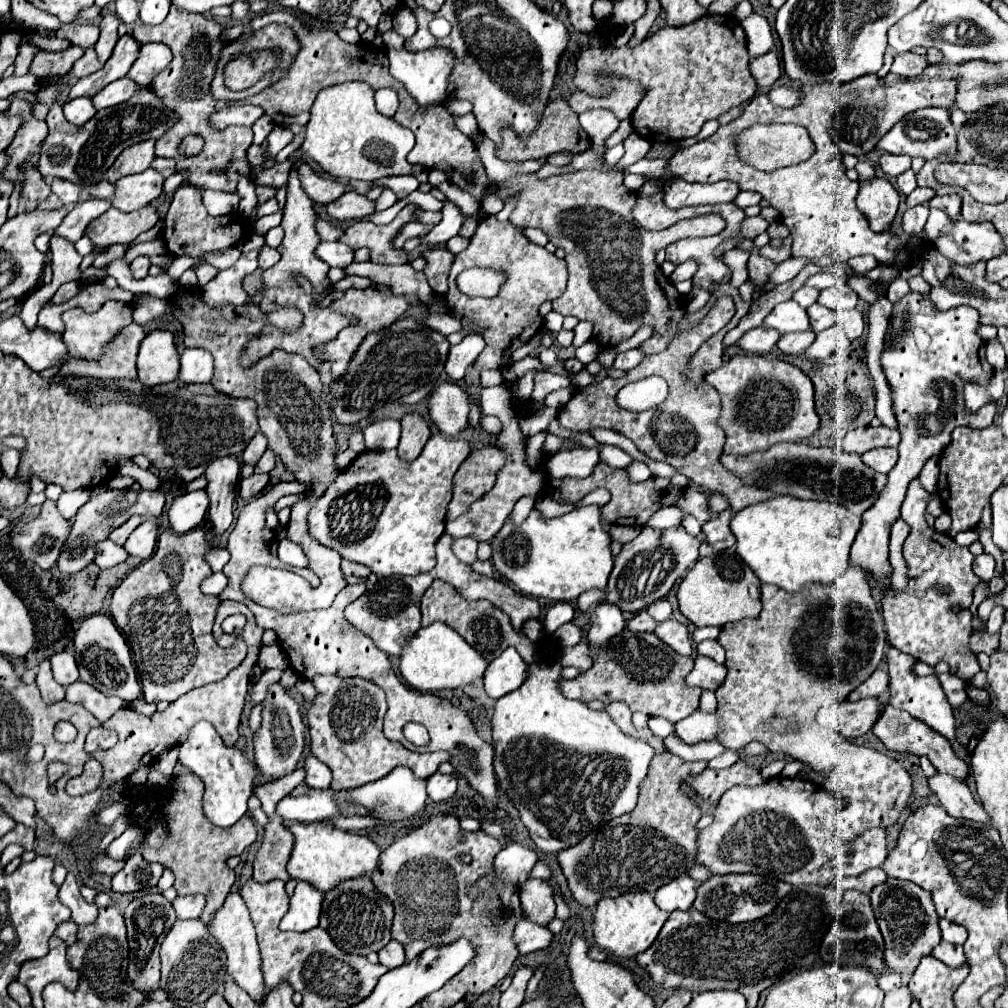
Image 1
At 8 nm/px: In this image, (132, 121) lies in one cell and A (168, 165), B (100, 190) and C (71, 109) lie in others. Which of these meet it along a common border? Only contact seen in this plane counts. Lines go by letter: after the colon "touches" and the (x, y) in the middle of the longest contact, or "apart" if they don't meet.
A: apart
B: touches (97, 182)
C: touches (72, 122)

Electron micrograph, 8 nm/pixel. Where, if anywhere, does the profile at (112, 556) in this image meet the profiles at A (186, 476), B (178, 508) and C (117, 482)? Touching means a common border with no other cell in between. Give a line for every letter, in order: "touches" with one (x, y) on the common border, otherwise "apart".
A: apart
B: apart
C: apart

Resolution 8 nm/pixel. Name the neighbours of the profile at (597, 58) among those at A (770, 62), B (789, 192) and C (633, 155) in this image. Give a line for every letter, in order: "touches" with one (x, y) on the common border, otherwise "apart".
A: touches (751, 72)
B: touches (748, 101)
C: touches (643, 137)

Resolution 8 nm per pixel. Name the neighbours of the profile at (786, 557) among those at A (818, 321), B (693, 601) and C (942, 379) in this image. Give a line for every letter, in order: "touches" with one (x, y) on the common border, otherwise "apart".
A: apart
B: touches (747, 564)
C: touches (855, 539)

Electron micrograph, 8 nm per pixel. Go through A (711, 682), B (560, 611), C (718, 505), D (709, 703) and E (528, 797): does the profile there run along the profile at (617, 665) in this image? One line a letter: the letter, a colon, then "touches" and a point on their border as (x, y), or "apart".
A: touches (687, 675)
B: apart
C: apart
D: touches (699, 698)
E: touches (568, 696)

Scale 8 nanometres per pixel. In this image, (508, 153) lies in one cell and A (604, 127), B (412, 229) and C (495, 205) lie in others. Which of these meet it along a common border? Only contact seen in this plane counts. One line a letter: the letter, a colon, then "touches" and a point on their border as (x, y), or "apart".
A: touches (584, 130)
B: apart
C: apart

